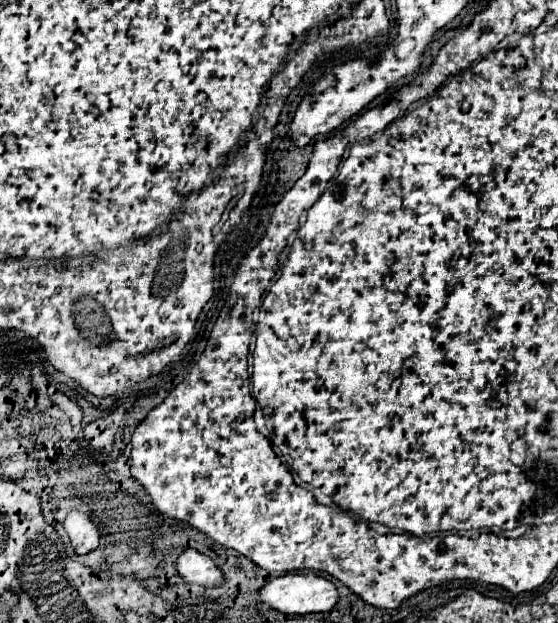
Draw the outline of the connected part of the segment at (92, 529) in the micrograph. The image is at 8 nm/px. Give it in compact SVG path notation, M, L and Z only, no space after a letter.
M70 512L62 526L76 554L88 554L98 546L98 528L84 512Z

